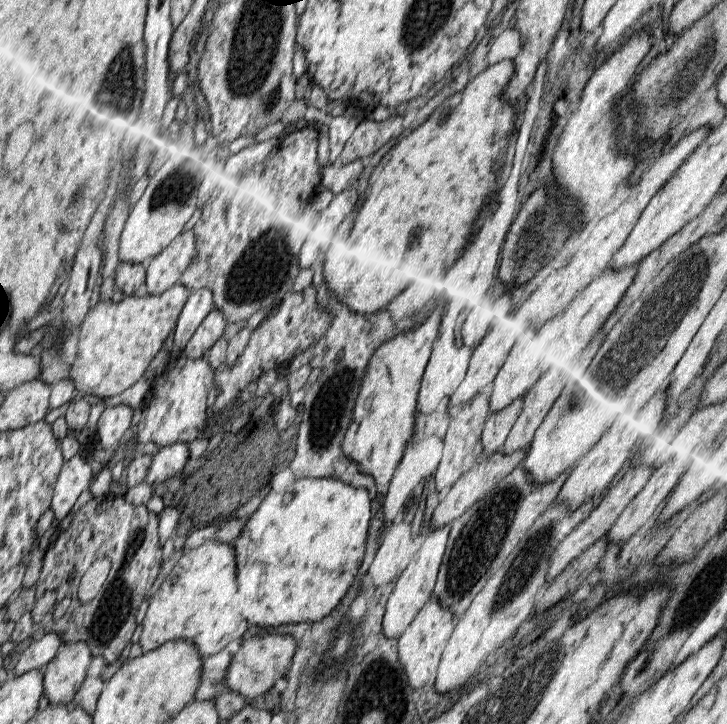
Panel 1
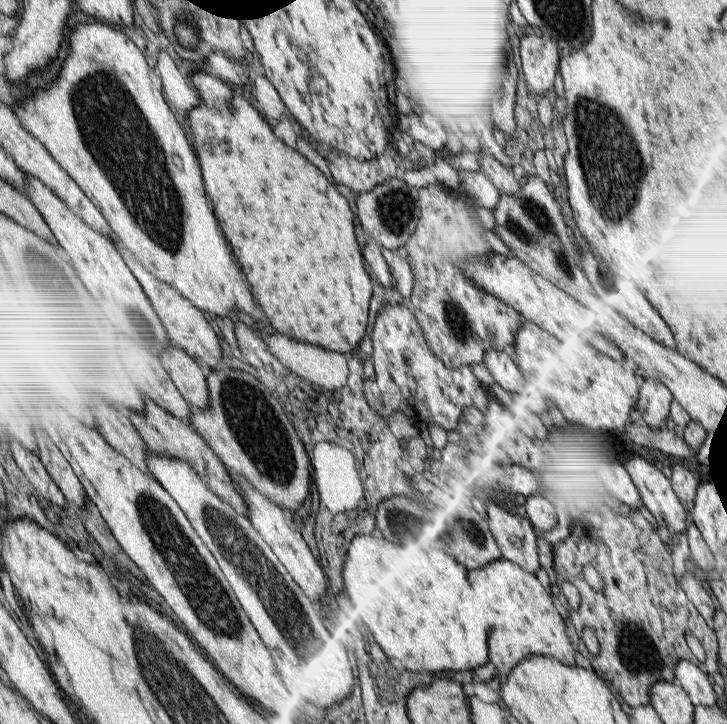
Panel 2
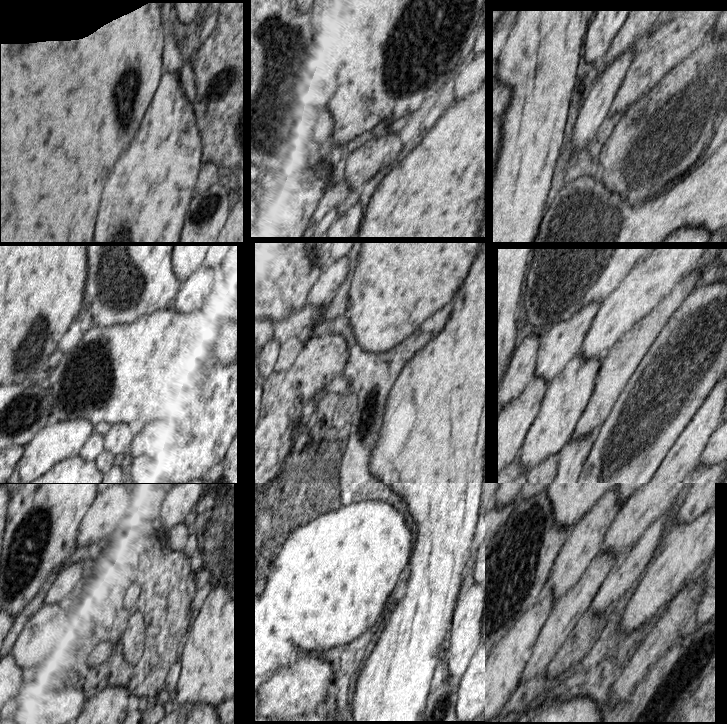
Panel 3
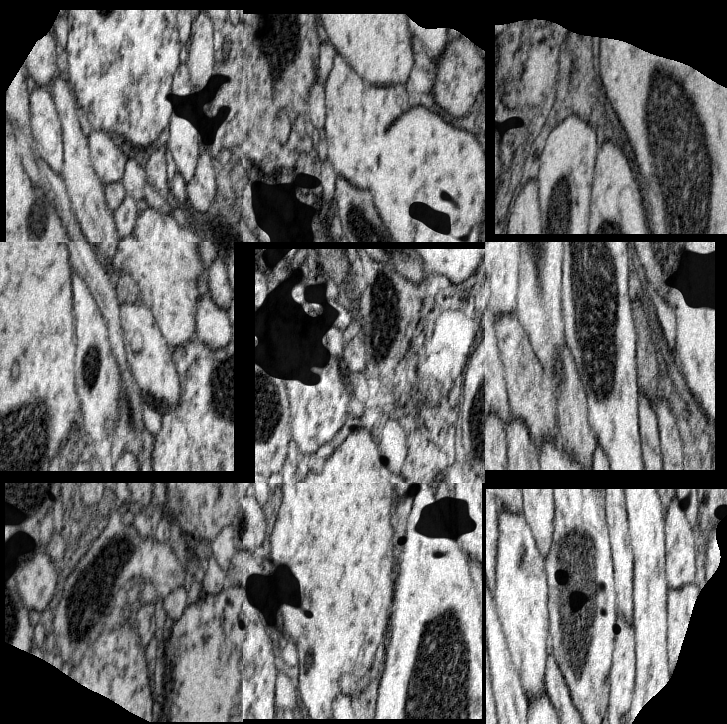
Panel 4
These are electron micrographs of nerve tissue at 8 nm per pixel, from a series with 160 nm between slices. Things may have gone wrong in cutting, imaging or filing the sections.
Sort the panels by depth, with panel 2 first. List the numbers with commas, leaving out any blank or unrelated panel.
2, 4, 1, 3

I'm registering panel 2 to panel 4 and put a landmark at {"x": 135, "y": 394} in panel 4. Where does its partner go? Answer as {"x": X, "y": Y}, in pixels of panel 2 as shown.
{"x": 536, "y": 251}

